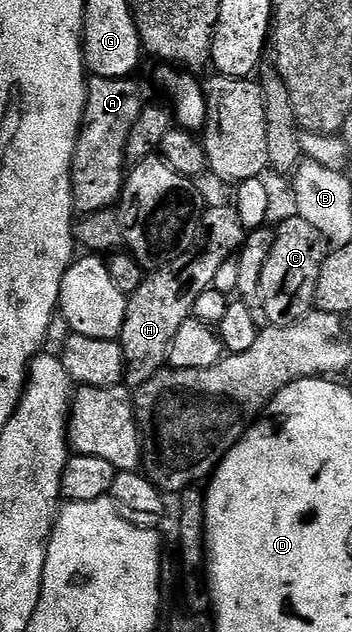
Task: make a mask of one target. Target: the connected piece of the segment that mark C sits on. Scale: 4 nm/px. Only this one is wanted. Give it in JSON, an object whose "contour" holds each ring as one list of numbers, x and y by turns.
{"contour":[[298,214,278,223,274,234,275,240,261,271,257,303,270,326,284,327,301,321,301,317,315,307,317,277,321,277,321,265,327,259,329,245,321,233]]}

